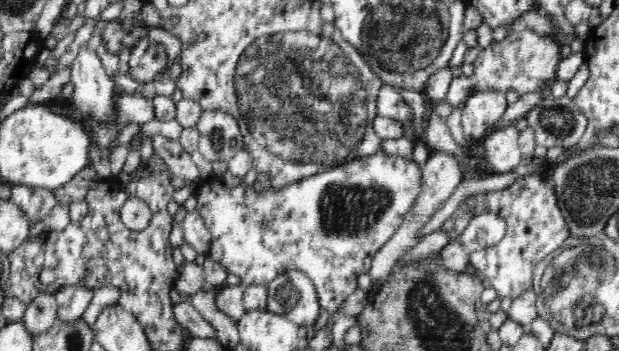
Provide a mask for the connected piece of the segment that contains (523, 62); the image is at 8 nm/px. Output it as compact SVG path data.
M528 28L519 32L510 31L501 41L492 41L487 48L479 49L473 61L474 74L471 77L455 77L442 101L456 108L476 92L497 90L506 94L512 90L518 96L538 92L556 79L561 62L560 52L561 48L550 36L537 35Z

